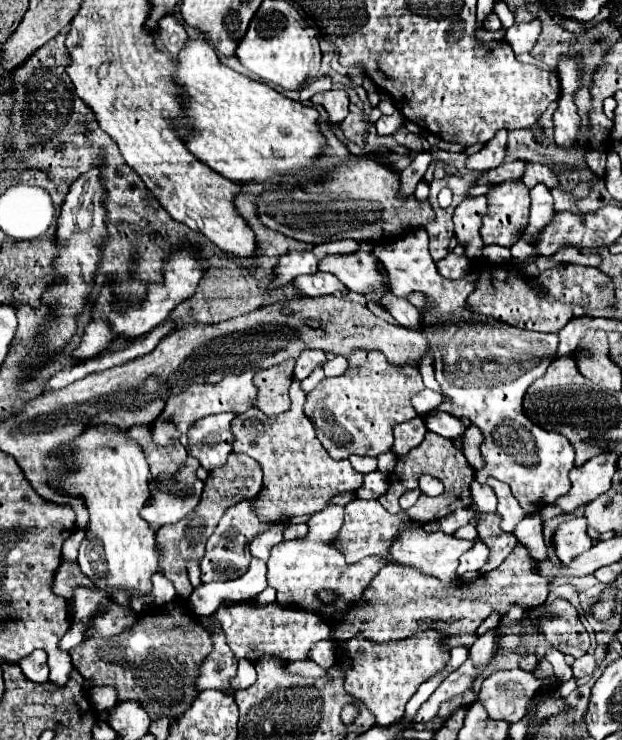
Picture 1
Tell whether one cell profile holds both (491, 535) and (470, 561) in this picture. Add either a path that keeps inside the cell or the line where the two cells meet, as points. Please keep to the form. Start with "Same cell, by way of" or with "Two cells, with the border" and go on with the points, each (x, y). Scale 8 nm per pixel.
Two cells, with the border (478, 537), (479, 540), (481, 540), (481, 542), (484, 542), (486, 544), (486, 547), (489, 549), (489, 557), (487, 563), (479, 571)

